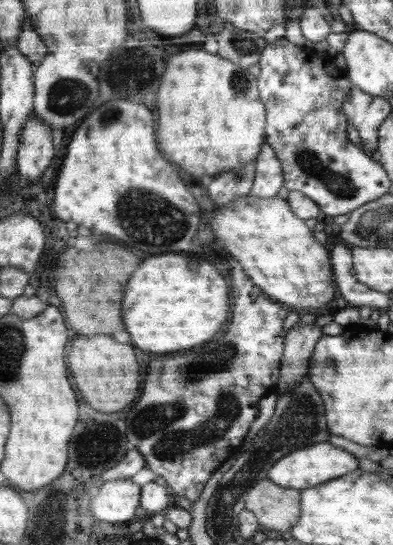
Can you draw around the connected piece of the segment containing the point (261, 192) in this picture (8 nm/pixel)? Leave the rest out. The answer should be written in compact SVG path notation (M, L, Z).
M263 142L262 150L254 162L256 173L250 190L257 198L273 198L278 196L283 186L283 171L275 151Z

